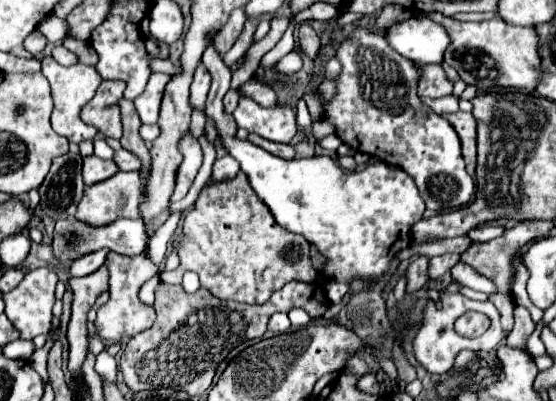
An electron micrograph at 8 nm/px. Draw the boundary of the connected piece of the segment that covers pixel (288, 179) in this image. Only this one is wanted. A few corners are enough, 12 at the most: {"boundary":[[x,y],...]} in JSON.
{"boundary":[[212,43],[204,111],[284,229],[328,257],[326,277],[380,277],[424,215],[384,163],[284,161],[238,139],[232,73]]}

